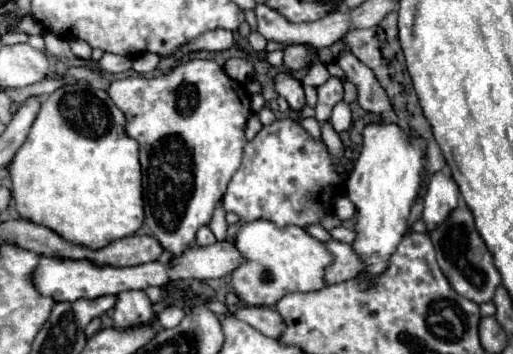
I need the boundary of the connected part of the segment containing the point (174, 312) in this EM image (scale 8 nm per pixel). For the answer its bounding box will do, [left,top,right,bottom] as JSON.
[158,306,184,328]

